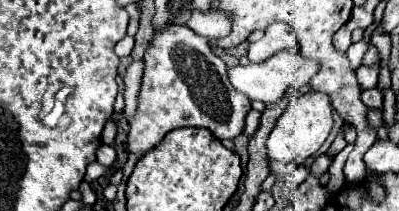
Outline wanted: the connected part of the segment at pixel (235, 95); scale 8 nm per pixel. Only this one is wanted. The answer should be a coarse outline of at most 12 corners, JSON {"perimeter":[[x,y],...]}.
{"perimeter":[[164,25],[144,53],[126,149],[168,131],[244,131],[250,99],[186,25]]}

